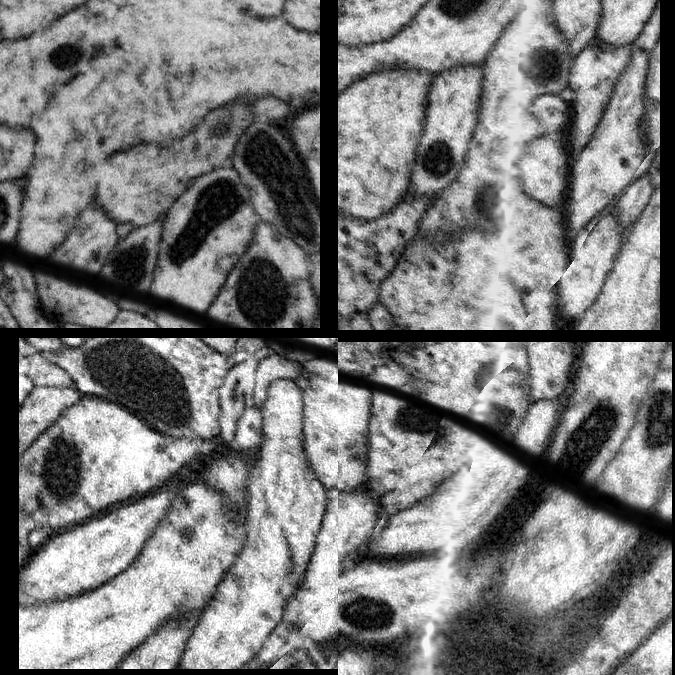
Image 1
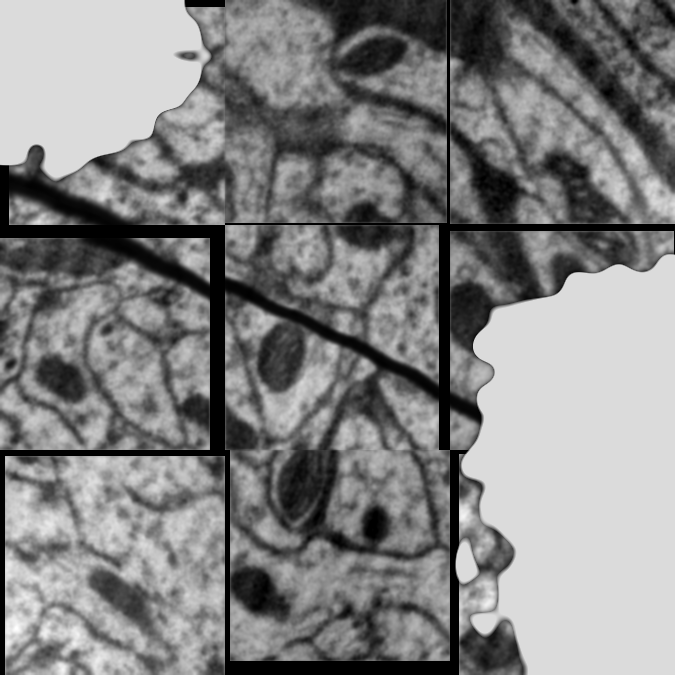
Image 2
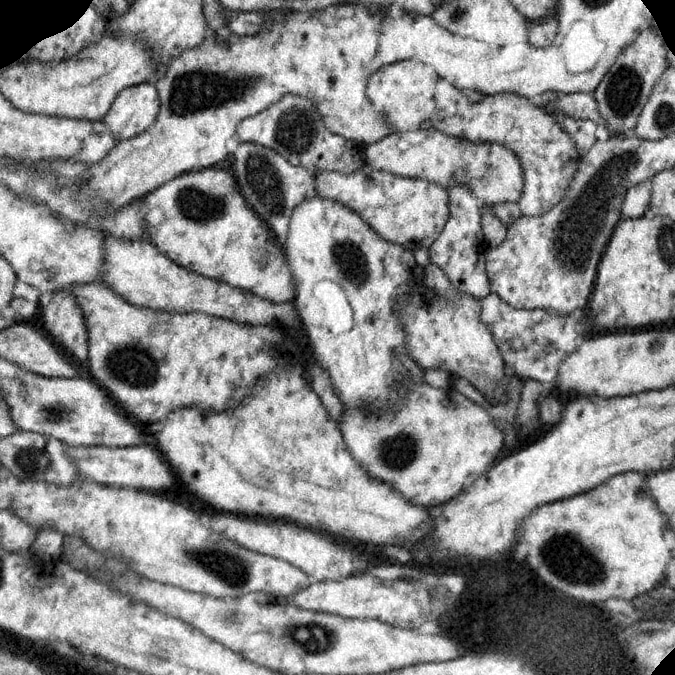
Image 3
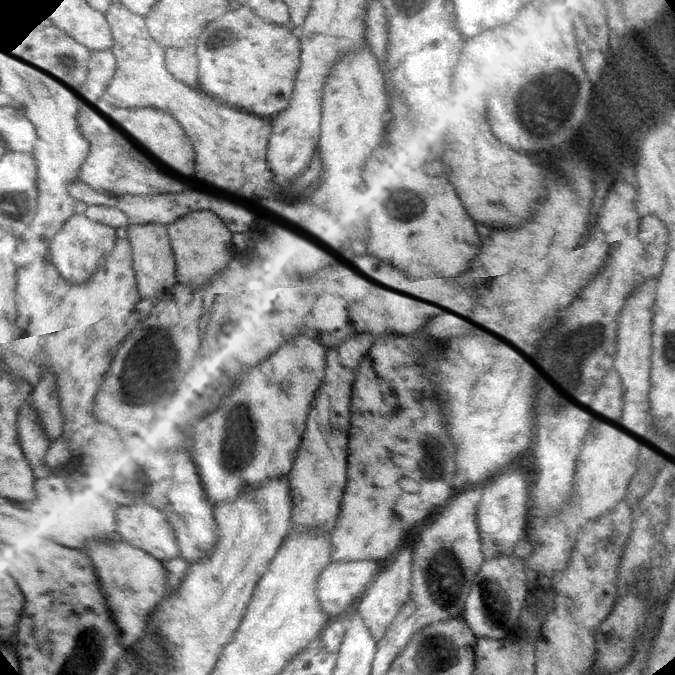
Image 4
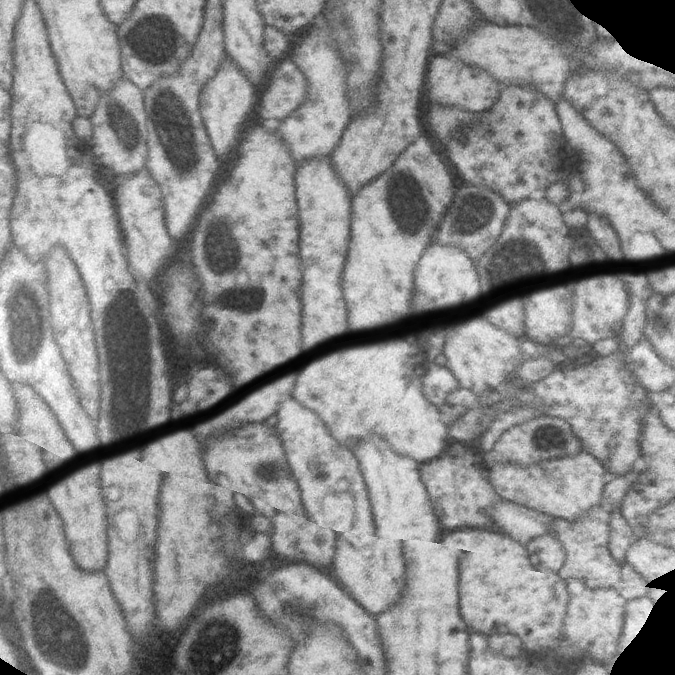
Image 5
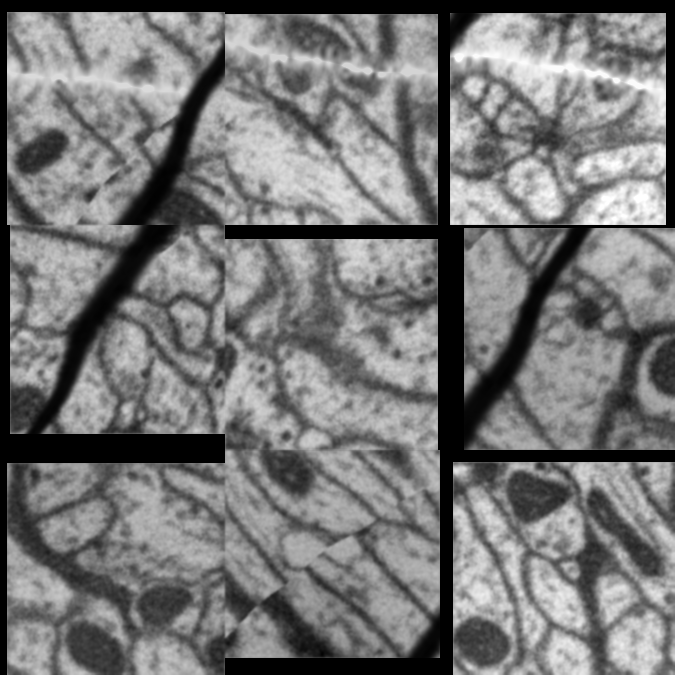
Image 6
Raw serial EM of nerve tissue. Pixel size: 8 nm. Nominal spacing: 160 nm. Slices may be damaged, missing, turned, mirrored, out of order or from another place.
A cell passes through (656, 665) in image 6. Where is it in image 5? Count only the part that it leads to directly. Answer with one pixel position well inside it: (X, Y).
(314, 130)

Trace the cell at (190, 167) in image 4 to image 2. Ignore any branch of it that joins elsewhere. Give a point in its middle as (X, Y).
(54, 371)

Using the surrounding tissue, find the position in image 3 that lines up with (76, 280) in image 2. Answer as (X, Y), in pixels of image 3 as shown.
(564, 190)

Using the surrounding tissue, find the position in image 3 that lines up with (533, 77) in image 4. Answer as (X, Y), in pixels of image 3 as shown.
(612, 549)

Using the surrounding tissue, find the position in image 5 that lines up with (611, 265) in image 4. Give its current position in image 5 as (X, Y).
(146, 477)

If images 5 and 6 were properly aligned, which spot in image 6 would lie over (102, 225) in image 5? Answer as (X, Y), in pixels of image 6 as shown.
(313, 148)

